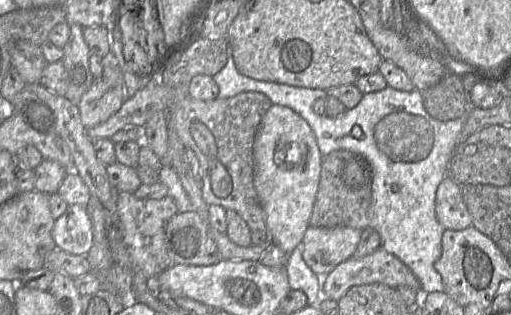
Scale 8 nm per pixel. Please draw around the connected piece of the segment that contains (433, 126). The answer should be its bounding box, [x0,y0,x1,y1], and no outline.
[212,44,469,293]

